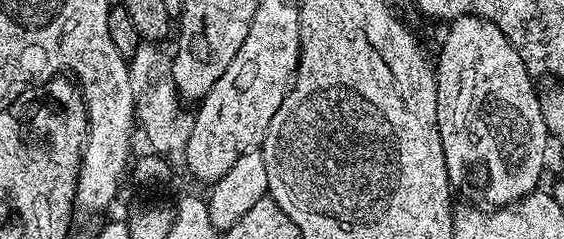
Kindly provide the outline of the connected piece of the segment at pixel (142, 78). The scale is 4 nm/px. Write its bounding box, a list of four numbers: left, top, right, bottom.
[129,42,195,158]

